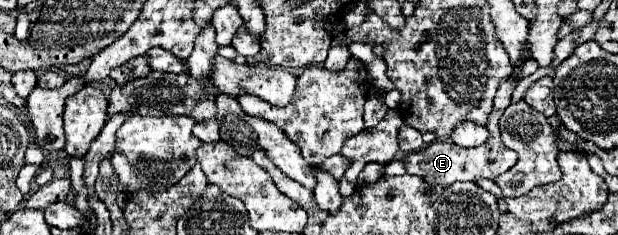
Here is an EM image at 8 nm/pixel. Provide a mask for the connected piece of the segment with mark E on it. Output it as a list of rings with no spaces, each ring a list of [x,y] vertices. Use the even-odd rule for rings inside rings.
[[[528,42],[524,44],[522,48],[522,58],[518,60],[518,64],[514,66],[514,72],[512,76],[508,76],[498,92],[496,92],[496,98],[494,98],[494,108],[488,116],[488,132],[490,132],[490,140],[478,148],[460,148],[456,146],[454,142],[448,142],[448,140],[436,140],[432,142],[430,146],[424,146],[420,152],[414,152],[414,154],[408,154],[404,160],[406,160],[406,172],[408,174],[416,174],[420,176],[422,180],[426,180],[428,184],[440,184],[440,186],[450,186],[454,184],[456,180],[478,180],[478,178],[490,178],[494,180],[498,174],[504,174],[508,170],[508,164],[516,164],[516,152],[514,150],[508,150],[502,140],[500,140],[500,128],[498,128],[498,118],[502,116],[504,108],[510,106],[510,98],[512,98],[512,92],[516,88],[516,80],[518,80],[518,74],[520,74],[520,66],[530,58],[530,50],[528,50]]]

